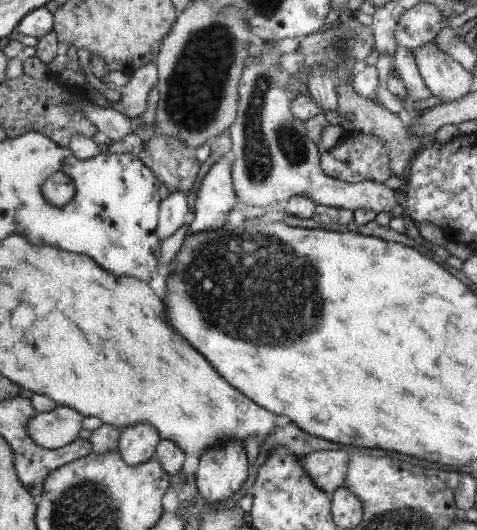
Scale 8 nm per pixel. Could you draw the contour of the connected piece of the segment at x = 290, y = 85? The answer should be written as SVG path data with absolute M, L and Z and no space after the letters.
M268 41L266 43L259 43L259 44L265 44L268 46L266 50L261 52L259 55L253 57L253 63L249 64L248 66L245 66L244 68L244 74L241 76L240 80L240 106L237 108L237 120L234 124L234 126L230 129L230 138L231 138L231 150L230 150L230 157L232 159L231 162L231 177L233 180L233 187L236 192L238 192L238 202L244 202L242 206L244 208L248 208L247 206L270 206L270 208L278 203L278 202L284 202L284 200L290 200L294 198L295 196L303 196L308 197L310 200L313 200L317 205L326 205L329 207L338 207L341 209L350 209L352 212L354 212L356 209L372 209L374 212L385 212L386 214L389 214L389 216L392 217L392 208L396 206L397 200L396 200L396 193L394 189L391 189L389 187L386 187L384 183L377 183L376 181L362 181L359 183L347 183L338 179L334 179L326 174L326 172L323 172L322 164L321 164L321 153L318 151L318 147L316 147L316 143L312 142L310 140L310 137L312 137L316 132L313 132L308 122L304 122L303 120L300 120L298 117L295 117L293 115L293 96L292 92L300 92L306 93L307 90L307 84L305 82L302 82L300 78L298 78L298 75L290 75L288 72L283 71L279 67L280 57L283 54L278 53L277 50L274 50L272 48L272 41Z

